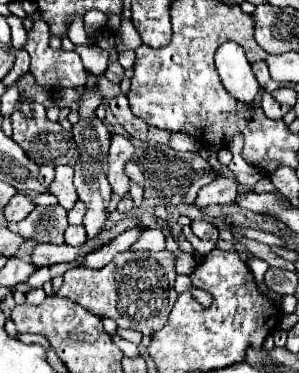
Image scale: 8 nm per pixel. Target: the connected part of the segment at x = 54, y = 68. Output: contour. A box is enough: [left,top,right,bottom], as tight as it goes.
[25,20,87,92]

